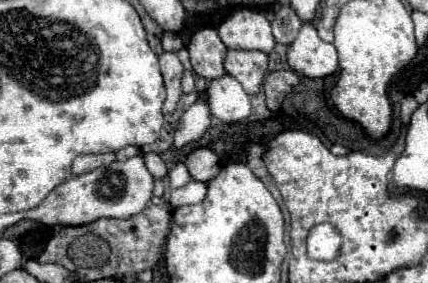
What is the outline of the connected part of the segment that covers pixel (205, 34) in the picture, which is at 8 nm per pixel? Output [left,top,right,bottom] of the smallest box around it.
[187,27,227,81]

